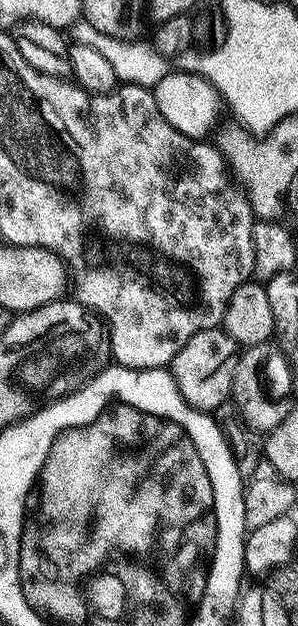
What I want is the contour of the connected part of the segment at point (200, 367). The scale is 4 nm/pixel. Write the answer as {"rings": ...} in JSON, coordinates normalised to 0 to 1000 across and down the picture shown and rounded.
{"rings":[[[748,524],[654,530],[614,556],[581,570],[560,589],[577,597],[614,639],[641,652],[721,658],[735,645],[772,641],[789,607],[789,581],[802,570],[802,554],[789,542]]]}

